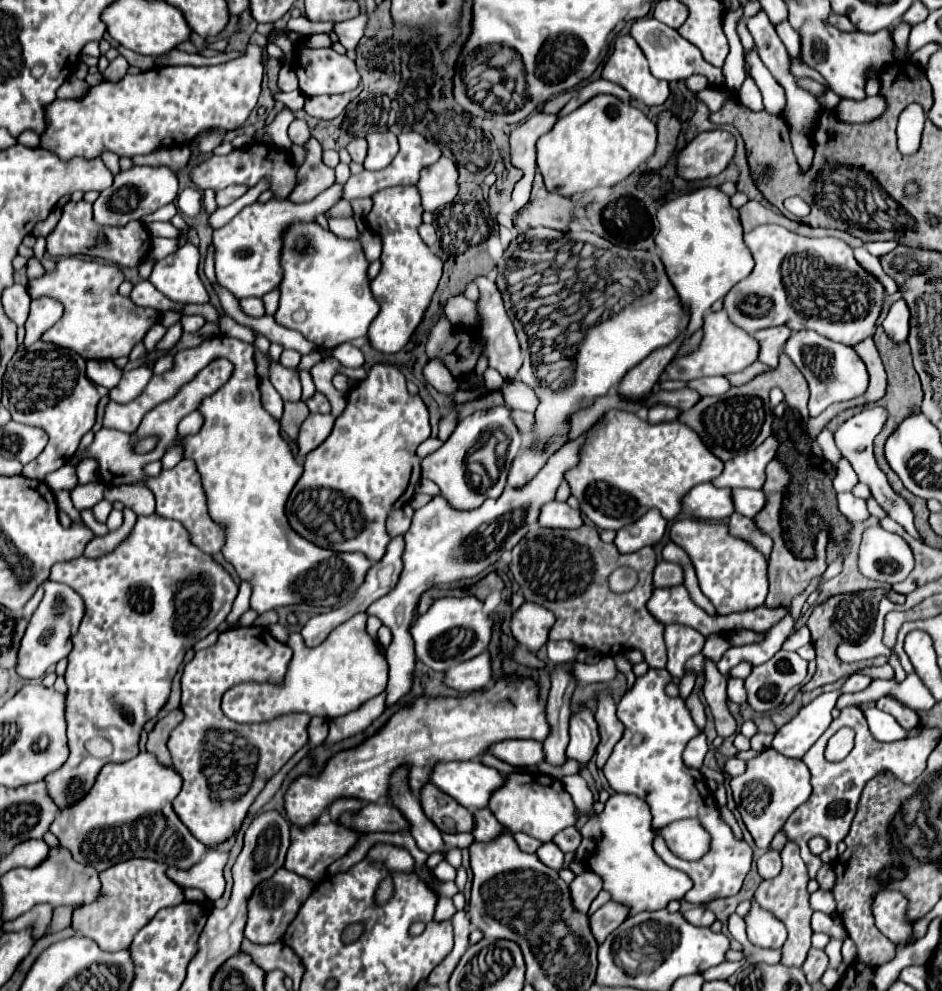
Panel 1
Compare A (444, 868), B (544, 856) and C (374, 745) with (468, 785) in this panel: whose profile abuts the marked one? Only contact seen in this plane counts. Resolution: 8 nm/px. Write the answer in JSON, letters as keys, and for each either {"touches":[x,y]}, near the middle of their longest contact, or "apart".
{"A":"apart","B":"apart","C":{"touches":[448,761]}}

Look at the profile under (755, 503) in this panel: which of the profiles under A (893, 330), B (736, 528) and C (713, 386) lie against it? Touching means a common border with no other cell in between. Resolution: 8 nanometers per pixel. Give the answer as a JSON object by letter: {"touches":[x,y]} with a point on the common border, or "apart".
{"A":"apart","B":{"touches":[743,514]},"C":"apart"}

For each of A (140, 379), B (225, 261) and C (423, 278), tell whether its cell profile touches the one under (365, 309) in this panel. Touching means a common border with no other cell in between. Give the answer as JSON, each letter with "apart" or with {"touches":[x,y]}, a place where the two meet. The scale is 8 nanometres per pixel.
{"A":"apart","B":{"touches":[282,245]},"C":{"touches":[378,306]}}

